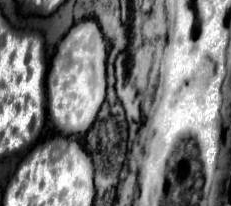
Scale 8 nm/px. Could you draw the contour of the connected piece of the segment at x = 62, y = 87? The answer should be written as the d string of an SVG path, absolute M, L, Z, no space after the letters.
M95 19L77 21L59 41L47 73L47 113L59 133L85 135L93 125L107 89L105 63L107 41Z

